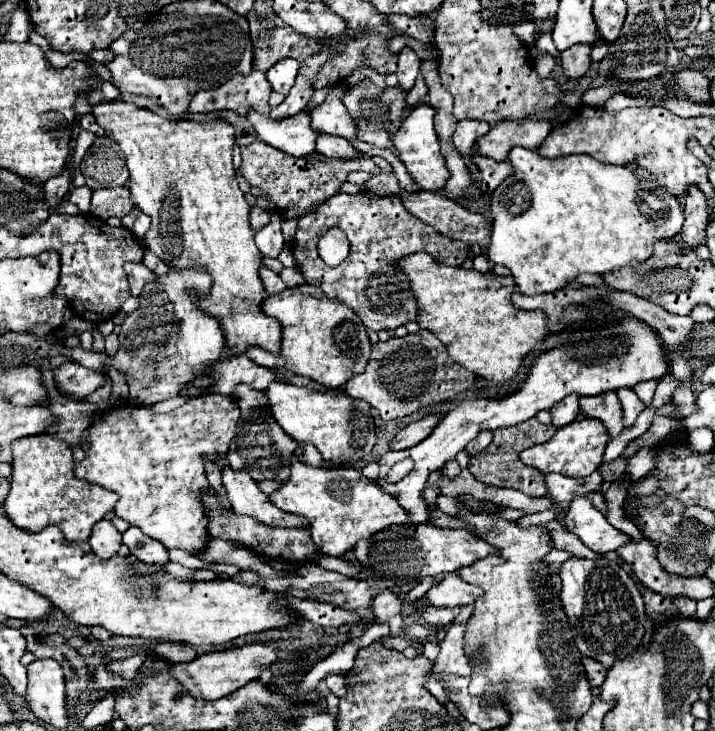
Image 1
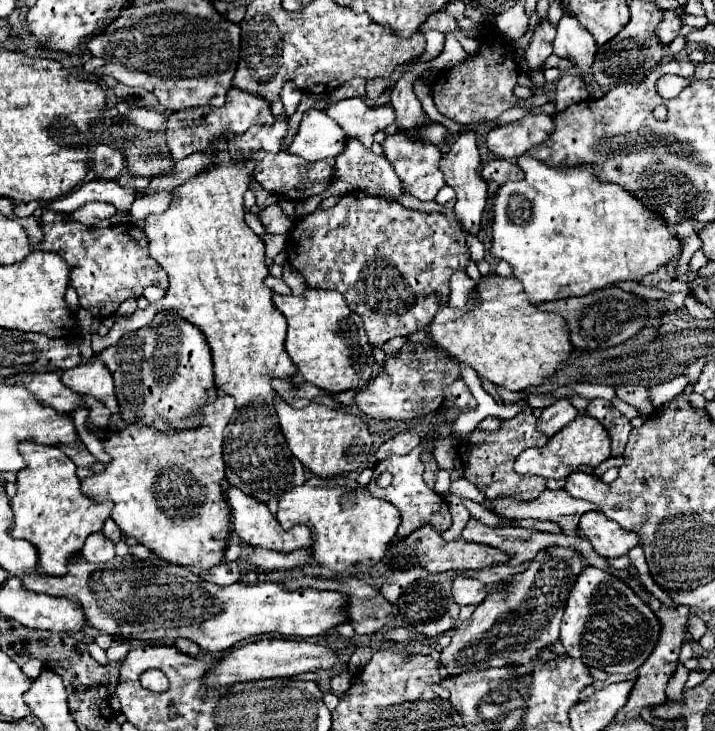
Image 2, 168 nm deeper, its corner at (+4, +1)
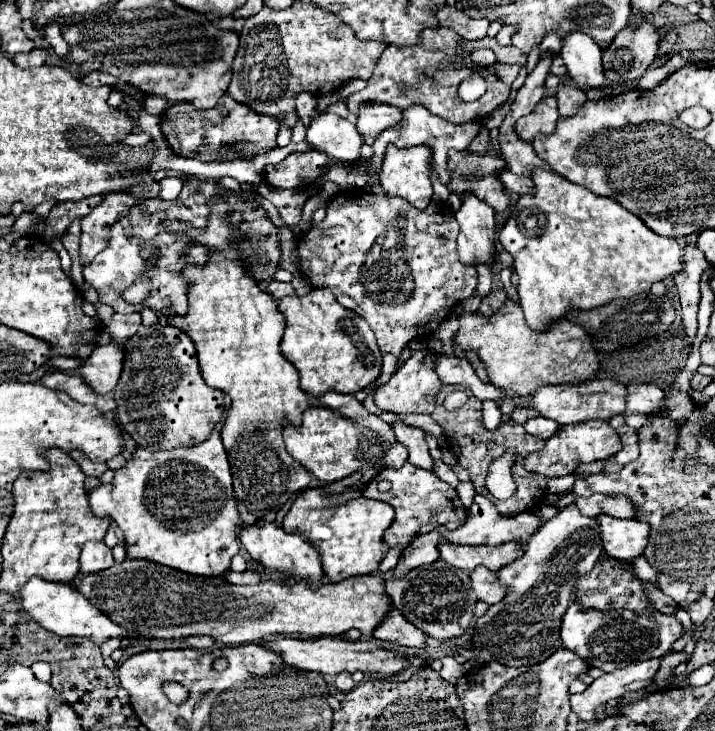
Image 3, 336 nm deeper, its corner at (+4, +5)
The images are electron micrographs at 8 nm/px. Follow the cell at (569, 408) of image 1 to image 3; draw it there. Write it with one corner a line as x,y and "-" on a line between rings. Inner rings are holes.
534,417
534,419
528,419
524,423
524,429
530,433
530,435
536,435
540,439
550,439
556,429
558,429
558,423
552,421
552,419
546,419
546,417

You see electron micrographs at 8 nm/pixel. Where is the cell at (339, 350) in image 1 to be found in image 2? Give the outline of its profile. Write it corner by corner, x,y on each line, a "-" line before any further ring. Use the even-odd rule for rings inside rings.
306,289
304,295
274,295
274,307
288,321
286,353
298,367
292,383
312,383
328,393
360,389
374,375
376,363
360,315
350,311
340,291

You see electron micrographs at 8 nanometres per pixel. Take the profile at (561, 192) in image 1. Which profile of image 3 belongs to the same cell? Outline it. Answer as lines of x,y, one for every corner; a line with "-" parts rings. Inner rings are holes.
536,169
534,175
532,175
532,179
534,179
534,185
536,185
536,191
532,195
524,195
524,197
518,199
518,203
512,209
512,215
510,215
508,223
500,231
500,243
514,257
514,271
520,275
520,283
518,283
520,307
522,307
524,317
526,317
526,323
530,325
532,331
536,331
536,333
546,331
552,323
564,319
564,315
568,311
572,311
572,309
588,311
588,309
594,309
594,307
602,307
602,305
606,305
606,303
610,303
614,299
620,299
620,297
632,297
632,295
642,293
642,291
648,293
650,287
656,281
662,281
662,279
666,279
666,277
676,275
676,273
682,271
682,245
676,239
668,239
668,237
656,235
648,227
644,227
644,223
640,219
636,219
630,211
624,211
624,207
620,207
616,201
598,197
598,195
592,195
586,187
574,185
568,179
560,177
558,173
550,173
550,171
544,171
544,169

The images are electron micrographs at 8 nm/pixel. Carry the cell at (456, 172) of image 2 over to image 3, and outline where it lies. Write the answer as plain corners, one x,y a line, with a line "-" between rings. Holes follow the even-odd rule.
466,193
462,207
456,211
460,223
458,255
464,265
494,265
494,209
476,195

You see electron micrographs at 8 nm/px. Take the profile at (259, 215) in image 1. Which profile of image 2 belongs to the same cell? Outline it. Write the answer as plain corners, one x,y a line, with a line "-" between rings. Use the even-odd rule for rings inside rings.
276,203
268,205
266,209
262,209
258,213
258,219
262,221
262,225
264,225
264,229
268,233
288,233
290,227
292,227
290,219
282,213
280,205
276,205

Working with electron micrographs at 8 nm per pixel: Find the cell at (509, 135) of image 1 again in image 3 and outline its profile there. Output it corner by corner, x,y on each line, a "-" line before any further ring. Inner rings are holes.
544,97
530,115
520,117
516,123
516,133
524,141
532,141
538,133
552,133
558,121
556,97

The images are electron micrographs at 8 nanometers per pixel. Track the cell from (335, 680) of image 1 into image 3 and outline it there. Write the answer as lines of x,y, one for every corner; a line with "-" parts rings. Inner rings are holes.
340,673
340,675
336,675
334,685
336,685
336,689
342,691
342,693
348,693
348,691
352,691
352,689
356,687
356,683
352,681
352,675
350,675
350,673

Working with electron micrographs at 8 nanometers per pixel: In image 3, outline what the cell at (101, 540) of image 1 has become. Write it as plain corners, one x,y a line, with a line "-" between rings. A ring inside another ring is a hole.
102,541
84,545
82,555
80,555
80,573
90,575
90,573
104,571
104,569
108,569
112,565
114,565
112,549
106,547

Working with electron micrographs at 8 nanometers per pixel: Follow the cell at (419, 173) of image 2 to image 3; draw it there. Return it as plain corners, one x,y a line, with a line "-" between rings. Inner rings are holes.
388,147
380,171
380,185
388,197
402,197
416,209
428,207
432,199
432,183
428,157
430,147

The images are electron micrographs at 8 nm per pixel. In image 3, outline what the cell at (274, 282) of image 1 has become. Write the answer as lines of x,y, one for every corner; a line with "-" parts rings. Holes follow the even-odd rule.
272,281
268,283
268,289
266,289
274,299
282,299
286,295
296,295
294,287
290,283
280,283
280,281

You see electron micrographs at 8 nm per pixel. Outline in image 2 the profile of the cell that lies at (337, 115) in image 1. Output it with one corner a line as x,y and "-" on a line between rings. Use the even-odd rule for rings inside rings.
344,99
330,103
324,113
334,119
348,137
358,139
364,147
372,147
372,135
390,127
396,121
396,113
390,105
368,107
362,99

